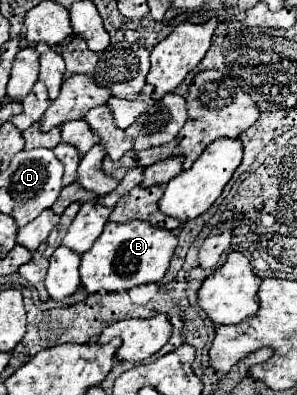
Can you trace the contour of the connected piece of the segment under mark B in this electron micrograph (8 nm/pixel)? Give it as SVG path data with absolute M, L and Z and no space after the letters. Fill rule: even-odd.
M146 221L132 223L106 223L102 235L96 239L90 251L82 255L80 263L80 279L88 293L98 291L130 291L136 285L156 283L164 277L170 257L174 255L178 239L172 231L152 227Z

